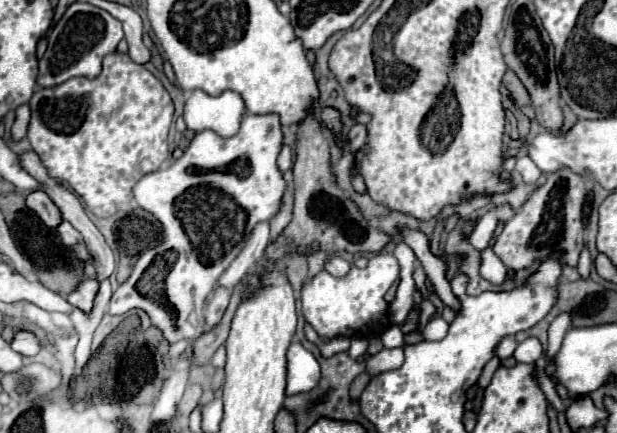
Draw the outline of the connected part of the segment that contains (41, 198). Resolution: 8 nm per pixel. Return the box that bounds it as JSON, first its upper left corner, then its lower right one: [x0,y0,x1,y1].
[27,192,61,230]

